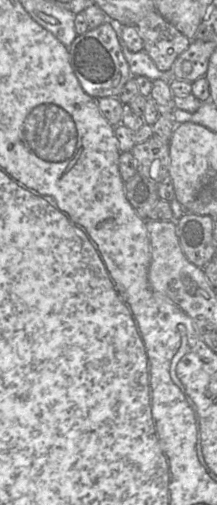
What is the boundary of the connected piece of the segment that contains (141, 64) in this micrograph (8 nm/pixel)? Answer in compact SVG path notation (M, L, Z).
M107 17L106 22L112 24L118 35L119 44L128 63L131 77L145 76L151 81L162 79L167 83L171 82L174 79L170 70L160 71L144 50L141 50L139 52L132 52L128 49L121 37L121 29L123 27L121 23L109 17Z

